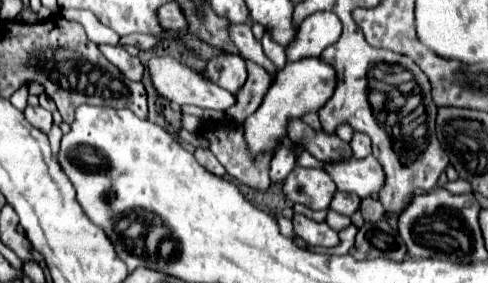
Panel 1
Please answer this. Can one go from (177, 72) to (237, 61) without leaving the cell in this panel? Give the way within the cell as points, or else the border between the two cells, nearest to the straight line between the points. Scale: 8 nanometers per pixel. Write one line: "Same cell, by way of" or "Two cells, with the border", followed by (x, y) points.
Two cells, with the border (203, 73), (212, 82), (235, 95)

